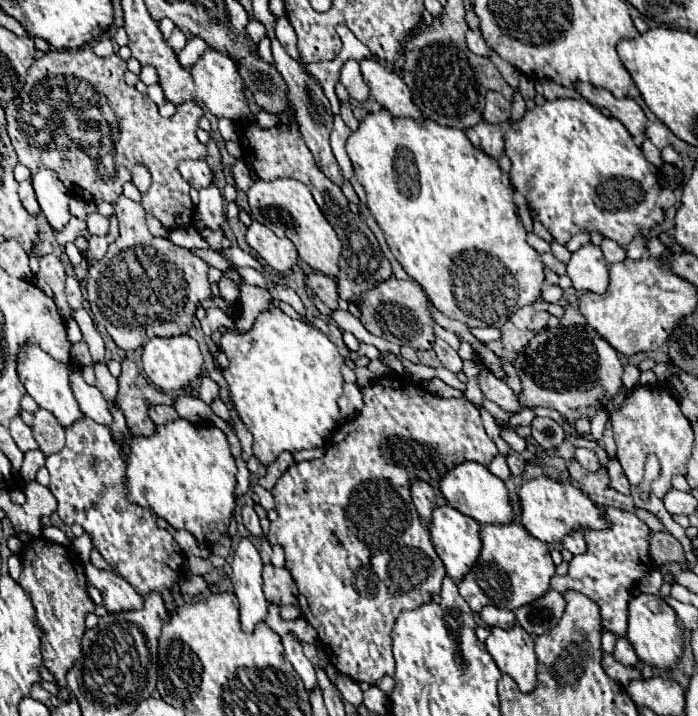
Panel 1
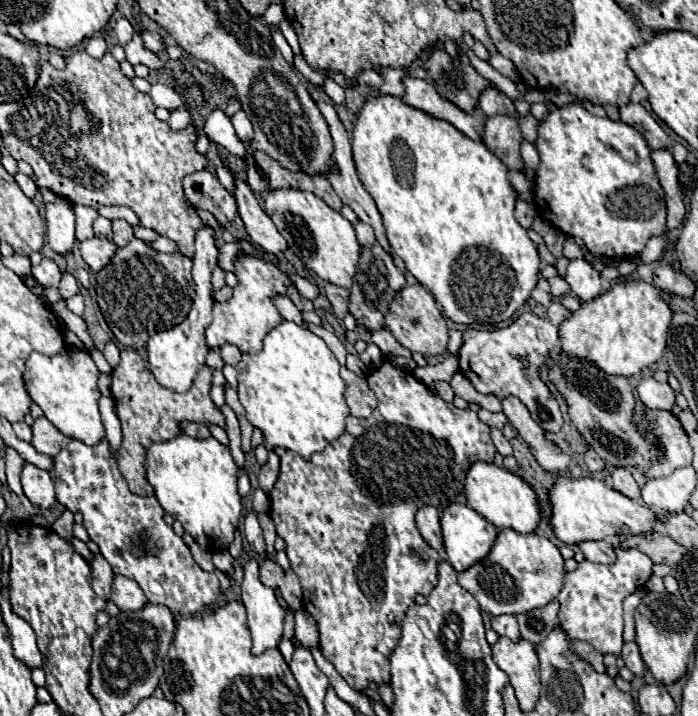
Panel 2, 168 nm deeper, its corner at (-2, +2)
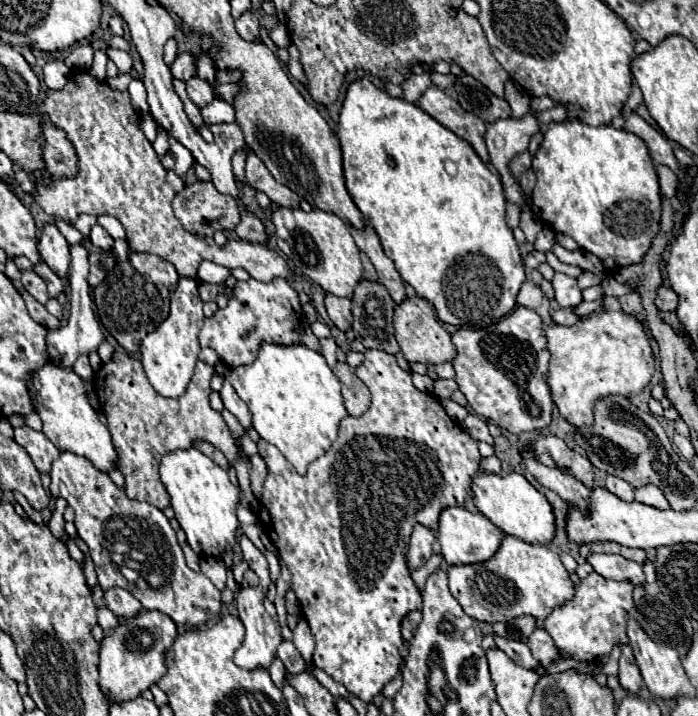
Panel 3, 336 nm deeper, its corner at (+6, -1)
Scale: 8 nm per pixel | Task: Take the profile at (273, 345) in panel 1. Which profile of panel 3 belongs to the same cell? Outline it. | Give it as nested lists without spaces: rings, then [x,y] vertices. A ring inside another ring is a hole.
[[[264,341],[260,343],[256,361],[230,369],[228,381],[248,405],[252,427],[258,435],[276,445],[300,475],[304,475],[306,467],[324,455],[336,441],[338,423],[346,417],[346,409],[340,381],[318,351],[312,351],[302,343],[276,345]]]

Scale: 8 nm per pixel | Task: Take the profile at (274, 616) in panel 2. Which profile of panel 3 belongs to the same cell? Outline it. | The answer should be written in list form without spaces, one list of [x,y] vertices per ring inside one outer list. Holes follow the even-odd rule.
[[[246,585],[236,595],[236,607],[238,607],[240,621],[246,627],[246,639],[244,639],[242,647],[236,651],[236,655],[234,655],[234,663],[238,667],[244,667],[244,669],[254,669],[258,665],[270,667],[272,659],[276,657],[276,649],[278,649],[280,641],[282,641],[274,603],[266,597],[266,593],[262,589],[252,589],[252,587]]]

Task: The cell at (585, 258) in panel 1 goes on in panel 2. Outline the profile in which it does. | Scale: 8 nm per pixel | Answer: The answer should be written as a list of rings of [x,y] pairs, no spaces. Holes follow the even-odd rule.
[[[582,258],[570,260],[568,268],[566,268],[566,276],[564,280],[570,284],[570,290],[582,300],[592,300],[600,294],[602,290],[602,280],[600,274],[594,270],[592,264],[588,264]]]

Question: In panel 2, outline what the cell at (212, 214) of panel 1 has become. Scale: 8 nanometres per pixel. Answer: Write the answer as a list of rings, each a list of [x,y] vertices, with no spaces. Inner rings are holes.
[[[204,226],[196,234],[196,256],[194,256],[194,266],[192,266],[196,296],[194,296],[192,308],[190,308],[184,322],[180,322],[172,330],[158,332],[148,340],[150,370],[152,370],[154,378],[168,390],[174,390],[174,392],[190,390],[190,386],[192,386],[192,382],[198,374],[198,368],[204,364],[204,358],[208,354],[208,346],[206,346],[206,340],[204,340],[204,330],[212,322],[214,300],[212,300],[212,282],[210,282],[210,278],[212,278],[212,270],[216,266],[216,260],[218,260],[218,248],[216,248],[214,238],[212,238],[212,228]]]

